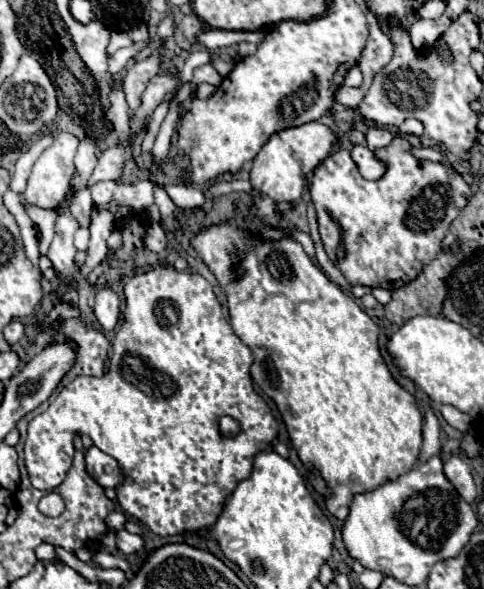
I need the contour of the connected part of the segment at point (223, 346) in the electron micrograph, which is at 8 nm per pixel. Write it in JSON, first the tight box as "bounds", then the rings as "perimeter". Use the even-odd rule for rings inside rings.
{"bounds":[24,260,278,536],"perimeter":[[[158,260],[158,264],[154,266],[154,270],[148,270],[144,274],[132,274],[130,278],[126,278],[124,284],[124,296],[126,296],[126,310],[124,310],[124,322],[120,326],[120,330],[116,332],[116,338],[112,342],[112,360],[110,360],[110,370],[102,376],[102,378],[88,378],[88,376],[76,376],[70,384],[66,384],[62,388],[62,392],[56,396],[56,400],[48,406],[46,412],[38,414],[36,418],[32,418],[32,422],[28,424],[28,438],[24,444],[24,460],[26,460],[26,470],[30,476],[30,482],[34,488],[38,490],[52,490],[58,488],[66,474],[68,468],[71,467],[74,458],[74,436],[76,434],[86,434],[92,438],[94,446],[98,446],[102,452],[110,454],[112,458],[118,460],[118,464],[122,466],[124,472],[124,482],[118,488],[118,504],[124,510],[124,514],[138,518],[142,524],[146,524],[154,534],[158,536],[172,536],[184,530],[194,530],[194,528],[204,528],[216,522],[216,518],[220,516],[226,498],[234,492],[236,484],[240,480],[246,480],[252,472],[252,460],[254,454],[260,450],[270,448],[270,442],[278,436],[278,422],[270,410],[270,406],[266,404],[266,400],[254,390],[254,382],[250,376],[250,368],[254,362],[254,354],[252,350],[234,334],[232,326],[226,322],[224,314],[222,314],[222,306],[212,290],[212,284],[202,278],[200,274],[194,272],[176,272],[170,270],[170,262],[168,260]],[[220,416],[232,416],[240,422],[242,432],[236,438],[220,438],[218,432],[218,418]]]}

